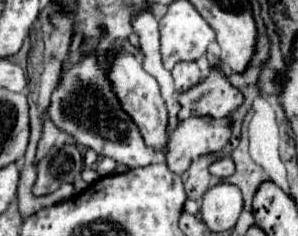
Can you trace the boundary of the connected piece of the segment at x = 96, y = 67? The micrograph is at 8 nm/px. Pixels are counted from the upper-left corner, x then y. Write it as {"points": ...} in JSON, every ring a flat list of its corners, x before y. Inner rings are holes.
{"points":[[127,39,121,43,111,45,103,55,107,61,99,61,99,53,81,53,77,61,67,57,63,61,63,71,59,77,59,83,51,95,51,103,47,107,49,119,65,133,69,133,77,143,93,149,97,155,111,157,121,165,127,167,145,167,153,163,155,151,151,147,145,147,143,137,133,123,133,119,123,111,119,97,113,91,113,85,109,81,109,63,113,55,117,53,131,53,139,55,139,47,133,47]]}

